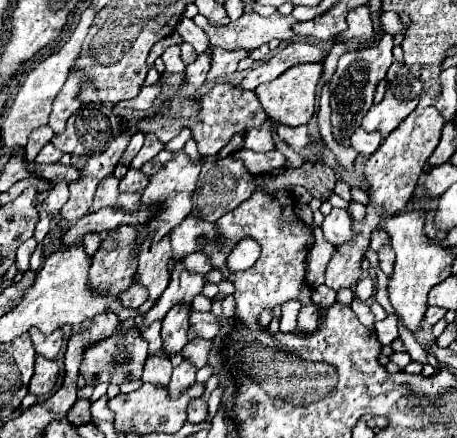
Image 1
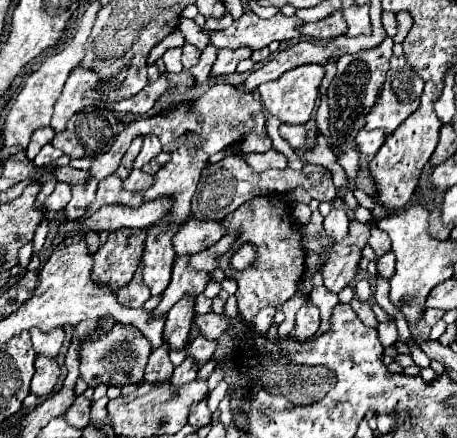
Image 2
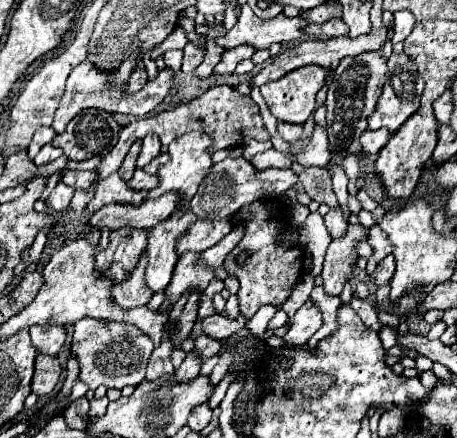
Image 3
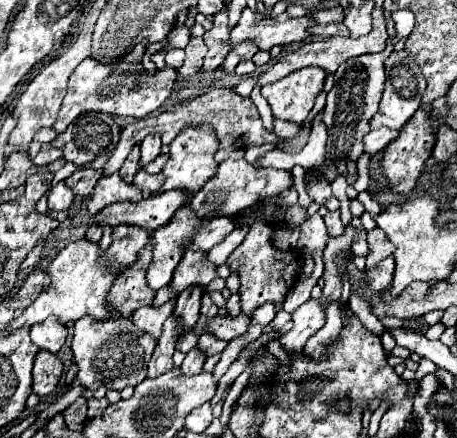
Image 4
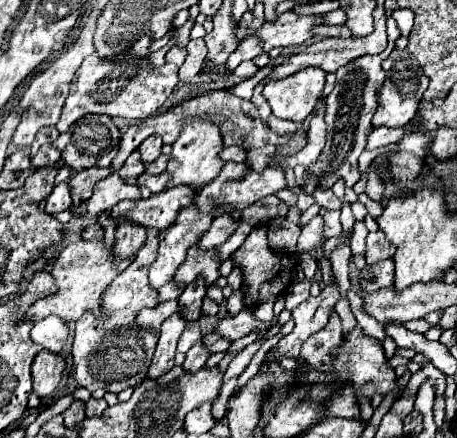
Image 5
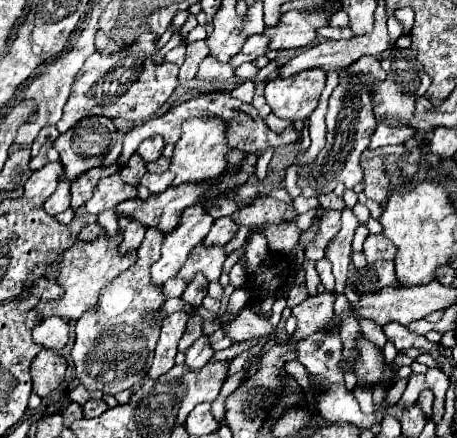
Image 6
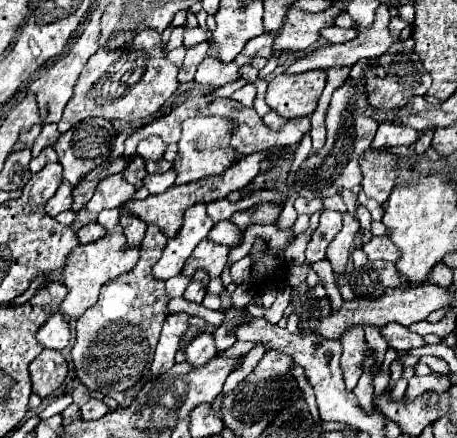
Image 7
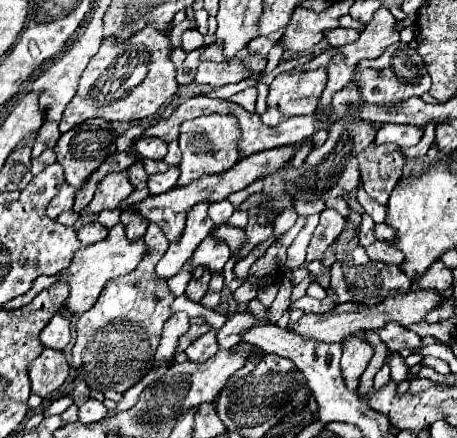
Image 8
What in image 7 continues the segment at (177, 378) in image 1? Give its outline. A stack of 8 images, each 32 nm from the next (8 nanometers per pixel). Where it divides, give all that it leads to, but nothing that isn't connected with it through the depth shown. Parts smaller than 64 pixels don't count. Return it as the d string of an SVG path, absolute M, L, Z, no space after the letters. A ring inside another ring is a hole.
M200 334L186 346L186 358L190 364L206 364L212 356L216 356L216 352L212 334Z

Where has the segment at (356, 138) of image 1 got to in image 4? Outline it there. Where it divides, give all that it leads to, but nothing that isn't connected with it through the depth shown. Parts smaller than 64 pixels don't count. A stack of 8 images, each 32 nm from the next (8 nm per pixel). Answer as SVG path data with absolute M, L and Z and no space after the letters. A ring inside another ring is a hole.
M372 130L368 132L368 136L364 136L364 150L370 154L376 154L384 150L398 136L400 136L400 130Z

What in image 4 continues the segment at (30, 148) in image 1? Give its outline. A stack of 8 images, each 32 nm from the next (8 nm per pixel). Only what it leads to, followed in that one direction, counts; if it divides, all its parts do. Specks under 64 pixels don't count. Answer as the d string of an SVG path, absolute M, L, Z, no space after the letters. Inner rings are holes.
M40 128L40 130L36 132L36 136L34 136L32 144L30 144L30 158L34 158L34 156L38 154L38 150L40 150L40 146L42 146L42 144L52 142L56 136L58 136L58 134L56 134L56 130L54 130L54 128Z

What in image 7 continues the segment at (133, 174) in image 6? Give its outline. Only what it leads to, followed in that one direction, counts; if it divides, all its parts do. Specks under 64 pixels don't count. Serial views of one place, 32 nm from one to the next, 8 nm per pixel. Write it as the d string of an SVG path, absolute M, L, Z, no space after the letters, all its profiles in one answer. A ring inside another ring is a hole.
M134 156L132 158L132 162L130 162L130 166L122 172L124 174L124 178L130 182L130 184L134 184L136 188L142 188L144 186L144 176L146 176L146 170L144 170L144 160L140 158L140 156Z

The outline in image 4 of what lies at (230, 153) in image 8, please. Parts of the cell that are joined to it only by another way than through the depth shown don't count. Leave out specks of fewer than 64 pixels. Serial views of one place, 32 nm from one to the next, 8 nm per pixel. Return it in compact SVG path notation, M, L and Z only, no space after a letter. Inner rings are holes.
M208 124L186 126L186 128L176 136L176 140L170 144L170 160L168 160L168 164L164 166L164 170L162 170L162 174L166 176L166 182L164 182L164 188L162 188L160 192L164 192L164 190L172 190L172 188L188 188L190 194L196 194L196 192L198 192L210 178L216 176L218 162L214 160L214 154L216 154L218 148L220 148L218 144L220 144L220 142L218 142L216 132L212 130L212 126L208 126Z

